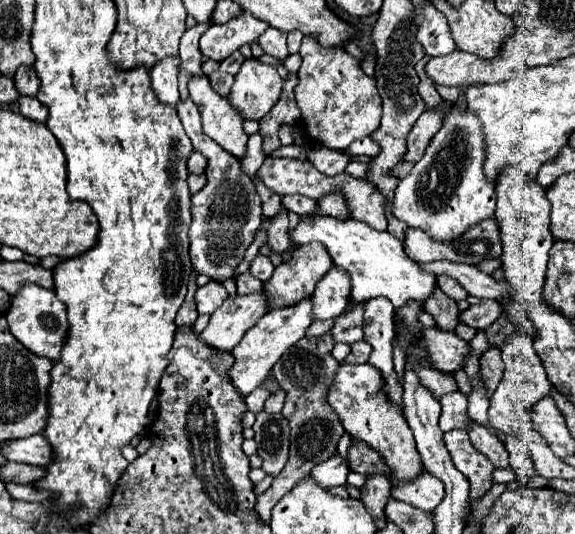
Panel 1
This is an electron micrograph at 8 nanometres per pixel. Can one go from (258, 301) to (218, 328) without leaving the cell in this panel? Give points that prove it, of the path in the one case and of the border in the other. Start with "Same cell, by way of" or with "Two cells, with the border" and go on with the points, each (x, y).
Same cell, by way of (244, 314)

